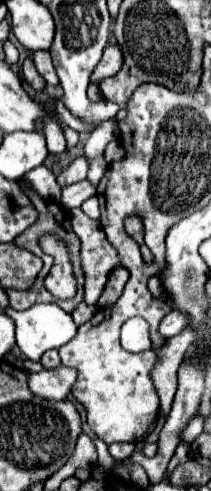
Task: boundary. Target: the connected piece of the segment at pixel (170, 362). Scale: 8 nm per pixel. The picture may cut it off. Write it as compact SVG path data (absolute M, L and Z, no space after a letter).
M191 329L181 331L175 339L167 339L163 347L157 349L157 363L151 369L151 379L155 391L159 391L160 408L167 418L177 390L177 369L181 365L184 355L191 347L195 333Z

